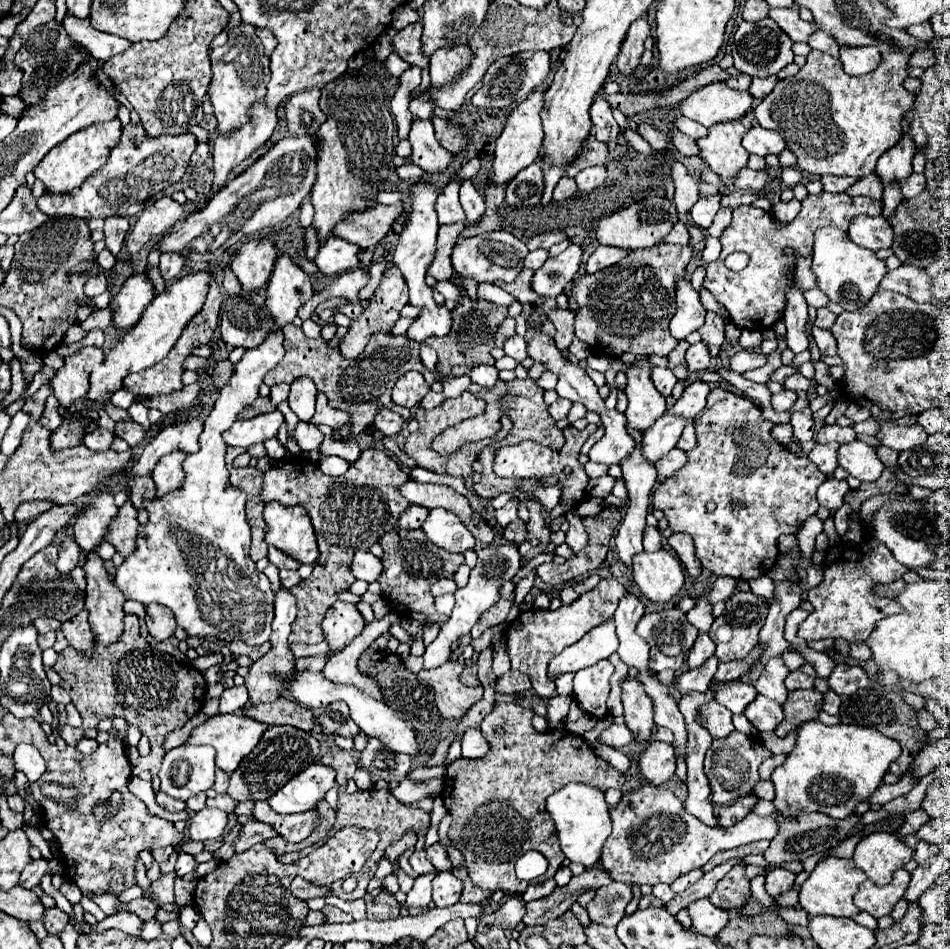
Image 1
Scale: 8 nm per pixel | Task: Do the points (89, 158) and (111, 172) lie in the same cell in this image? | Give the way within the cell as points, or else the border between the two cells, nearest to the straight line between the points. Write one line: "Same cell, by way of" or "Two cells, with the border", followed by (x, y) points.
Two cells, with the border (80, 185), (83, 185), (84, 181), (87, 181), (88, 177), (92, 176), (92, 173), (101, 169), (108, 162), (112, 149), (115, 149), (118, 144)

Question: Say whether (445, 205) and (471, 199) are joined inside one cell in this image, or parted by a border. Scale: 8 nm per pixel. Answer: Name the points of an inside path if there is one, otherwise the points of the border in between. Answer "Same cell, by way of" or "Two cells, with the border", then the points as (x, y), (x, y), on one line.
Two cells, with the border (461, 181), (459, 196), (461, 198), (462, 207), (466, 212), (468, 225)

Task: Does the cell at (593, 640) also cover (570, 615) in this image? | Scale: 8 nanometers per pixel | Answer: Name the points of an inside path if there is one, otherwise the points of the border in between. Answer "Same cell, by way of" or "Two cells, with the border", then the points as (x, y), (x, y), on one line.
Two cells, with the border (554, 679), (550, 677), (548, 671), (549, 664), (557, 656), (560, 656), (564, 649), (580, 641), (590, 629), (600, 625), (600, 623), (613, 620)

